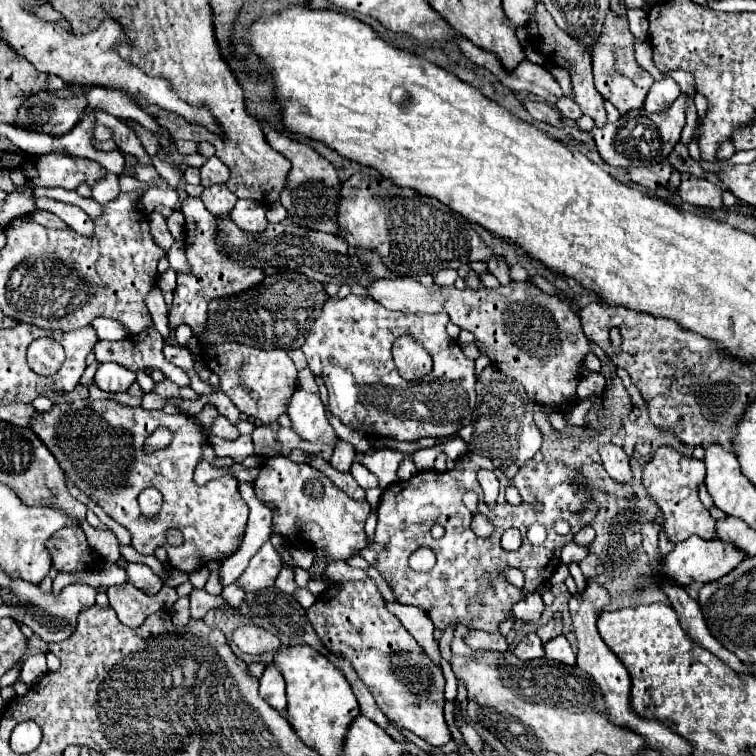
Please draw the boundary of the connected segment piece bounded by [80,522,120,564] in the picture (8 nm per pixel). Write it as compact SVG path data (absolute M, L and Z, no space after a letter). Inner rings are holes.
M84 522L80 526L82 526L82 530L84 530L84 534L86 534L88 542L90 542L90 546L96 548L96 552L104 558L104 562L116 564L118 558L120 558L120 548L118 548L120 544L118 544L118 538L114 536L114 532L110 532L110 530L100 532L100 530L92 528L88 522Z

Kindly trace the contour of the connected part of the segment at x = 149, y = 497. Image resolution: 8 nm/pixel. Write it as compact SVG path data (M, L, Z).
M148 488L148 490L140 493L138 503L141 512L144 512L144 516L154 516L154 514L160 510L162 494L160 494L156 488Z

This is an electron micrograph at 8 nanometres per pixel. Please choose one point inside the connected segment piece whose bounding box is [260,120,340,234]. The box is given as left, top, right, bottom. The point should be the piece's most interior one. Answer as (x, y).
(311, 197)

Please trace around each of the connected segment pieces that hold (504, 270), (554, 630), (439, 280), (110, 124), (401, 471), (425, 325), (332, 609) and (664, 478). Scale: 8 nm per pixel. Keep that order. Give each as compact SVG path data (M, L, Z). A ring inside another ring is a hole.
M494 254L492 260L486 260L486 266L488 266L488 272L494 274L498 278L500 284L510 284L510 278L508 278L508 264L502 256Z
M552 618L548 624L540 626L540 628L536 630L536 634L540 636L540 640L542 640L542 642L548 642L550 638L556 638L556 636L560 636L560 634L562 634L562 620L558 620L558 618Z
M442 270L442 272L438 272L434 276L434 284L438 284L438 286L452 286L456 282L456 278L458 278L456 270Z
M86 108L84 114L94 114L94 112L96 112L96 118L98 118L98 124L102 124L102 126L106 126L106 128L112 130L114 142L116 142L118 150L134 154L142 166L152 166L152 158L146 154L144 146L140 144L140 140L136 138L136 134L124 122L120 122L118 118L110 116L106 112L98 112L98 110L92 110L92 108Z
M404 458L404 462L398 468L398 480L410 480L416 474L416 466L412 464L410 458Z
M348 294L338 302L326 302L322 308L322 316L316 318L302 352L306 354L308 368L318 374L328 388L328 406L334 416L338 416L344 424L354 430L372 436L384 436L394 440L420 440L420 438L440 438L456 434L460 428L470 424L474 400L476 400L476 376L474 376L474 360L466 358L458 342L454 342L446 334L448 314L404 314L386 310L382 304L374 302L370 296L354 296ZM410 334L416 342L420 342L434 360L434 368L430 374L418 380L404 380L396 364L392 360L392 344L398 336Z
M372 578L328 586L306 614L324 646L352 662L354 670L392 724L410 730L432 746L444 746L450 742L452 736L442 712L442 670L428 658L400 620L384 608L384 600Z
M660 448L654 458L646 464L642 484L646 486L648 494L658 502L658 506L664 512L664 528L670 540L686 540L692 534L714 540L716 538L716 522L704 508L704 504L698 498L698 486L704 482L706 466L702 460L696 458L684 458L680 452L672 448Z

